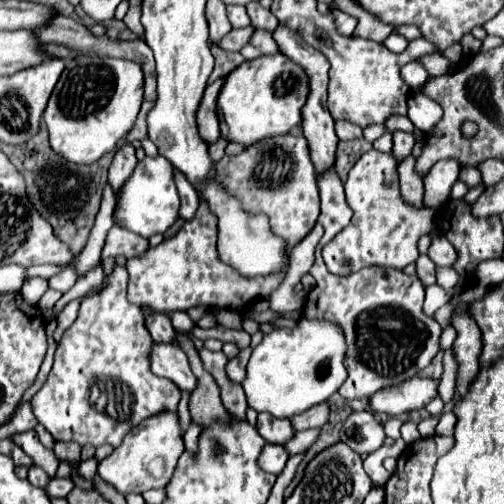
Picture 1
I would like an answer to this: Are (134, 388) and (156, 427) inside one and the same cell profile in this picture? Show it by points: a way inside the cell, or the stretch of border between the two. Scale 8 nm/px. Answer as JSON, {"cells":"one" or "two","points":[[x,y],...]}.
{"cells":"two","points":[[115,448],[121,445],[127,432],[130,432],[130,427],[135,427],[137,424],[143,423],[143,420],[159,415],[159,412],[177,410]]}

